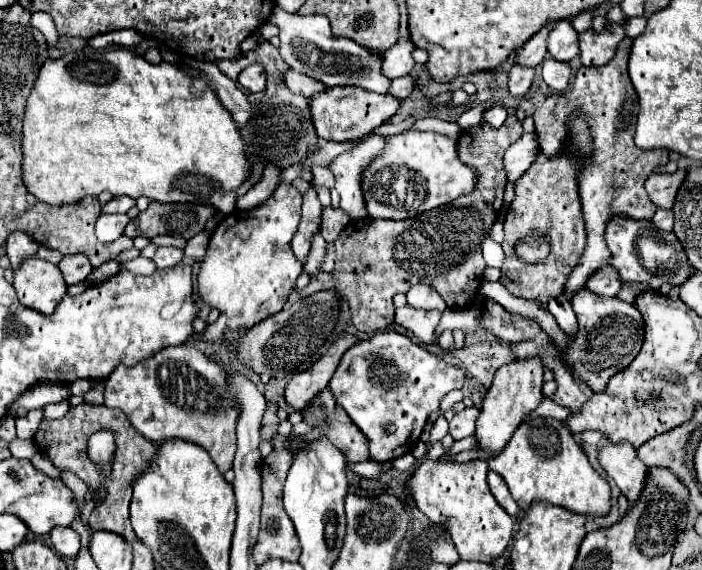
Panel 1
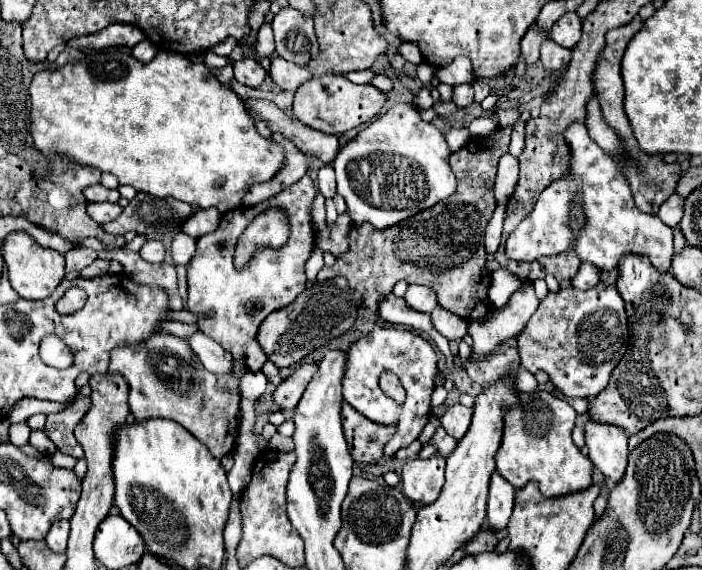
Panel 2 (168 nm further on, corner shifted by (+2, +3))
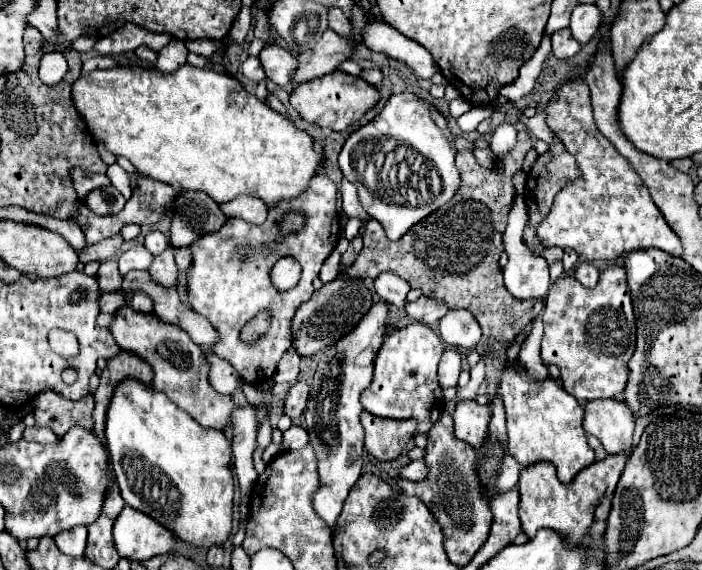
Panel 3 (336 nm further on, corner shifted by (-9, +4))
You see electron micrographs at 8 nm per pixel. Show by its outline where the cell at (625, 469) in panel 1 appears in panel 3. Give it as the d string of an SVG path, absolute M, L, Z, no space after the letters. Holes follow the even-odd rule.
M596 399L586 403L584 431L598 437L608 455L632 453L634 415L616 399Z

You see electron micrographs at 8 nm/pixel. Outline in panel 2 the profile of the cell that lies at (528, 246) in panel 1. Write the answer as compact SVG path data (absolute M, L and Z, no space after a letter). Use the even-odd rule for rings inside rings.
M573 122L563 132L563 136L565 136L565 142L569 144L569 150L571 150L569 174L567 174L567 178L559 178L557 182L551 182L541 192L533 212L509 234L507 256L513 258L513 260L531 262L531 260L537 260L541 256L551 256L551 254L559 254L559 252L565 252L565 250L575 250L575 254L579 256L581 262L589 262L589 264L597 266L599 270L613 270L613 268L617 268L619 258L623 254L635 252L635 254L649 256L653 266L659 272L667 272L669 266L671 266L671 256L673 256L673 232L671 232L671 228L665 226L659 220L659 216L643 214L635 206L629 182L625 180L621 168L589 138L585 124ZM577 202L581 204L581 210L583 210L583 226L579 230L573 230L571 220L573 220L573 210L575 210Z

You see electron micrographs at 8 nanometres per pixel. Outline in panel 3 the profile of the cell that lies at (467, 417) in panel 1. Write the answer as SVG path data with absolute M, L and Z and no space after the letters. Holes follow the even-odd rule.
M460 401L454 411L454 431L456 437L470 443L474 449L480 449L490 423L490 407L478 405L476 401Z

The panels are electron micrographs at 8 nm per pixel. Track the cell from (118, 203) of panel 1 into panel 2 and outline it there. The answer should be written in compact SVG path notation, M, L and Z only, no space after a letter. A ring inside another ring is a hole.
M95 184L95 186L87 186L85 188L85 198L89 202L117 202L119 200L119 192L117 190L109 190L103 184Z

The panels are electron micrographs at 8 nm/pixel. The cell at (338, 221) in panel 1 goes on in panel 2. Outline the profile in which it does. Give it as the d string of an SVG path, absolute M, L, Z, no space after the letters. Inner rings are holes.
M341 214L337 218L337 222L329 228L323 228L317 234L317 246L327 246L327 252L331 252L333 256L341 256L345 254L345 250L349 248L349 230L351 230L353 222L349 218L349 214Z

